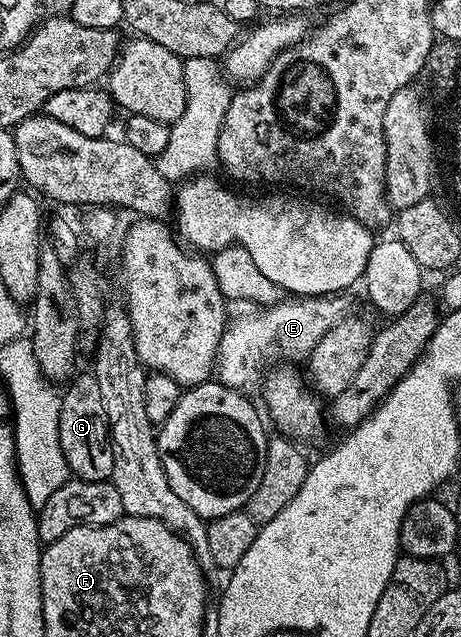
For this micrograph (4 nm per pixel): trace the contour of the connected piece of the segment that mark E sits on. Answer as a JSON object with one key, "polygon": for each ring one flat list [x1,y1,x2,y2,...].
{"polygon":[[330,294,328,296,302,296,300,298,285,298,276,304,258,307,255,314,245,317,233,318,226,323,225,333,219,342,217,351,217,363,215,365,215,376,222,384,229,388,236,388,238,392,252,393,252,388,262,383,266,375,268,360,279,360,275,362,289,362,285,360,308,361,312,356,315,346,319,346,319,338,331,330,341,320,345,319,350,311,346,297,341,294]]}

